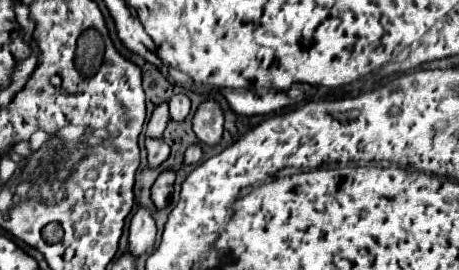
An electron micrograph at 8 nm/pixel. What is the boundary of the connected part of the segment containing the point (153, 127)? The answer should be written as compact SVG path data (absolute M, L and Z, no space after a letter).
M161 104L161 106L155 108L155 112L153 112L153 116L151 116L149 124L147 124L145 134L149 138L161 138L163 132L165 132L167 122L169 122L169 110L167 110L167 104Z

